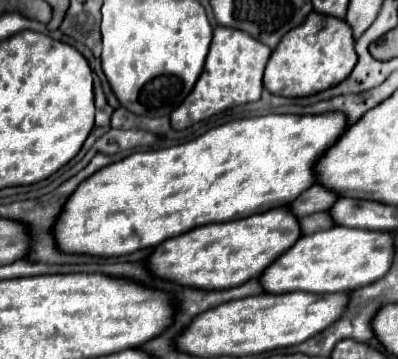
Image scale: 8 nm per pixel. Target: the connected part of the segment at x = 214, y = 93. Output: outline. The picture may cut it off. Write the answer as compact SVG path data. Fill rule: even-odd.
M218 26L214 30L214 38L212 38L210 52L208 52L208 58L204 64L204 72L200 74L194 90L190 92L190 96L186 96L182 106L172 110L172 114L170 114L172 128L184 130L184 128L192 126L194 122L210 118L232 106L256 102L262 94L262 74L264 74L270 54L272 54L272 50L266 44L252 38L250 34L246 34L242 30Z

